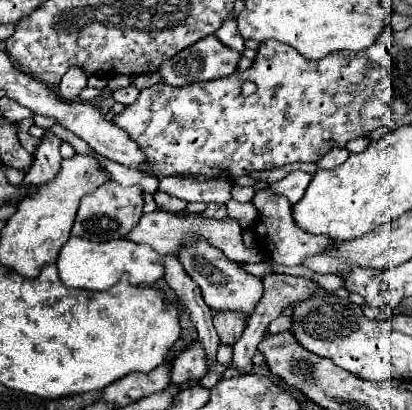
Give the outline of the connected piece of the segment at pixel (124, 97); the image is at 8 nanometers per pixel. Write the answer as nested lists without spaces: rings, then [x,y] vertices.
[[[130,85],[130,87],[124,87],[124,89],[116,89],[116,91],[112,93],[112,99],[118,101],[118,103],[122,103],[122,105],[130,105],[130,103],[136,101],[138,93],[140,93],[140,91],[138,91],[134,85]]]

